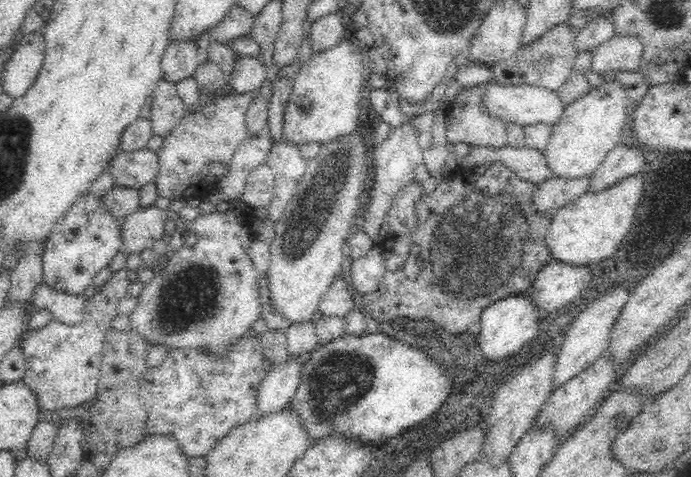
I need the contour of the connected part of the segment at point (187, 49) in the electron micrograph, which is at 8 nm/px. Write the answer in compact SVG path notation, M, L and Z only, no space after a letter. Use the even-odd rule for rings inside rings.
M170 42L169 46L162 53L160 59L160 72L161 79L166 82L176 84L185 78L192 76L192 71L196 68L196 65L203 60L201 50L193 42Z

